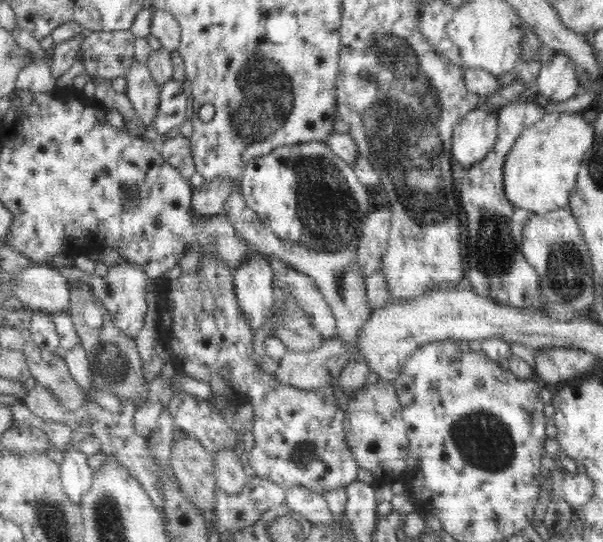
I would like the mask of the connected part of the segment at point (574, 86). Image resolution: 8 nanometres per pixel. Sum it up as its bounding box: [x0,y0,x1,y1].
[536,51,578,102]

